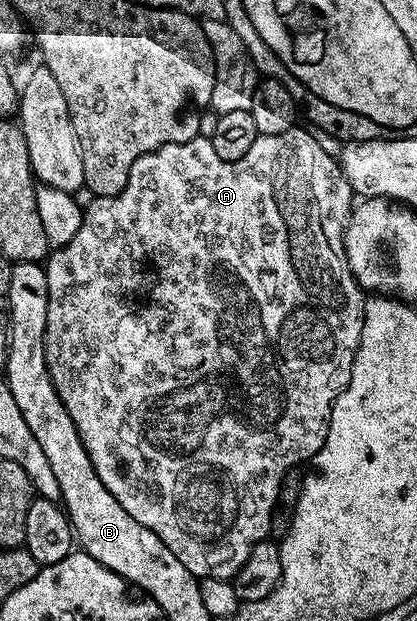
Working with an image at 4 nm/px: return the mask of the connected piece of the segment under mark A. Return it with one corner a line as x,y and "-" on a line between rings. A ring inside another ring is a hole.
296,125
290,127
285,133
273,133
272,135
258,135
253,141
249,153
237,161
221,161
217,153
213,153
213,145
210,138
196,137
184,143
166,143
163,147
158,147
156,151
145,153
133,161
133,169
129,169
129,181
125,189
116,195
101,195
90,200
86,204
83,213
83,224
81,229
77,229
77,237
69,241
69,245
54,248
45,260
45,270
47,272
47,320
45,321
45,361
49,369
49,377
69,413
73,417
73,425
89,453
89,461
93,461
93,469
97,477
101,477
101,485
117,497
121,509
133,517
145,529
157,533
161,541
189,569
189,573
196,579
226,579
234,580
235,574
245,565
249,553
264,542
270,533
270,515
274,512
275,502
278,501
279,486
283,479
288,478
289,473
298,463
306,464
314,459
315,454
325,445
327,436
327,426
331,420
331,407
335,404
335,398
347,387
347,382
353,369
355,354
361,341
361,329
363,328
363,305
365,302
365,292
359,286
359,282
353,277
353,273
347,264
347,257
343,254
343,234
347,228
347,219
353,210
353,192
349,181
339,168
339,160
336,156
325,153
317,141
313,141
310,130
305,126

